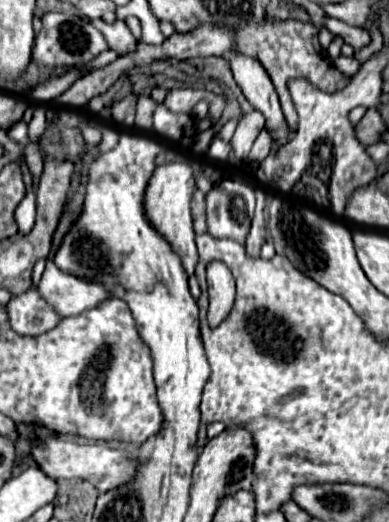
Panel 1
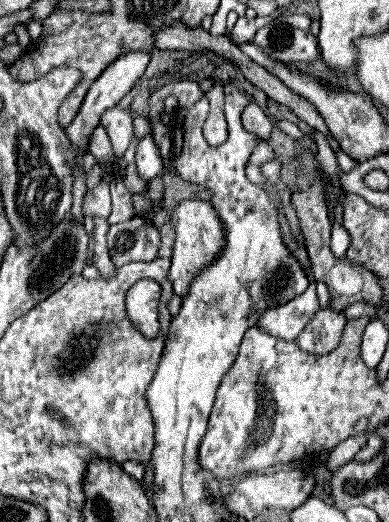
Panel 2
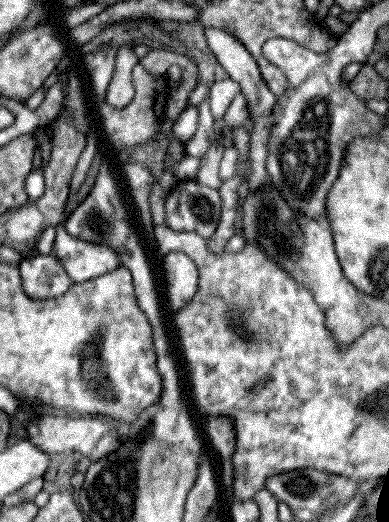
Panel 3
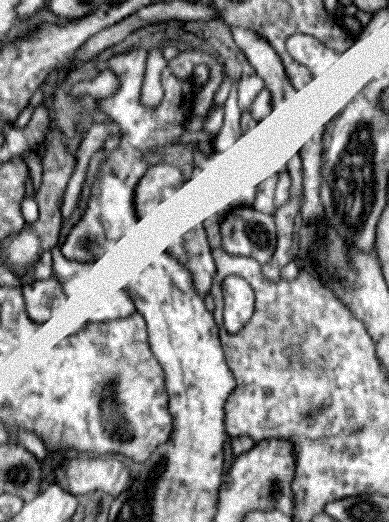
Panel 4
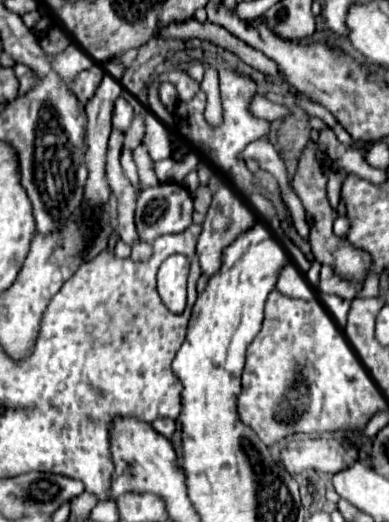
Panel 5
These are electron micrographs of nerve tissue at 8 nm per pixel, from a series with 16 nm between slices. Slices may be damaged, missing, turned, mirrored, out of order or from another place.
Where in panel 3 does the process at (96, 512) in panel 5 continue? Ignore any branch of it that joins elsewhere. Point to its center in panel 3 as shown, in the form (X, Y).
(242, 514)

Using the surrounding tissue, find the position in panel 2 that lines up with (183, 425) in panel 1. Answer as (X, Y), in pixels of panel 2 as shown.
(172, 464)

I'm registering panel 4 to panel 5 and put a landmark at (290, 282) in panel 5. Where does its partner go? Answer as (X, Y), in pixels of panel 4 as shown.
(121, 305)

